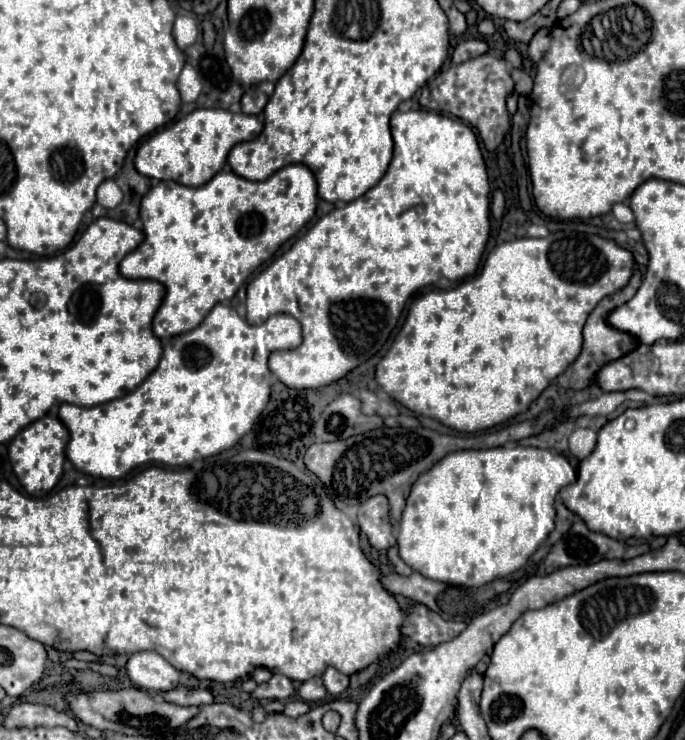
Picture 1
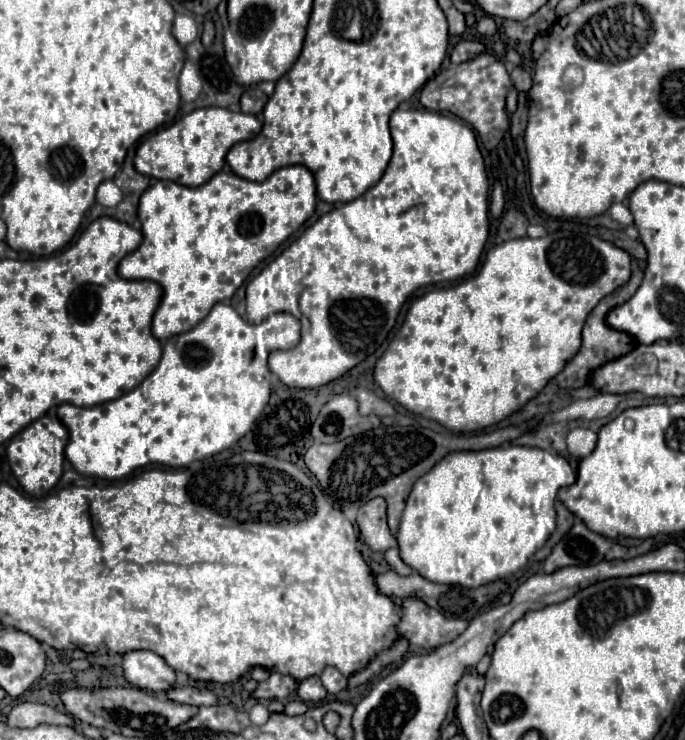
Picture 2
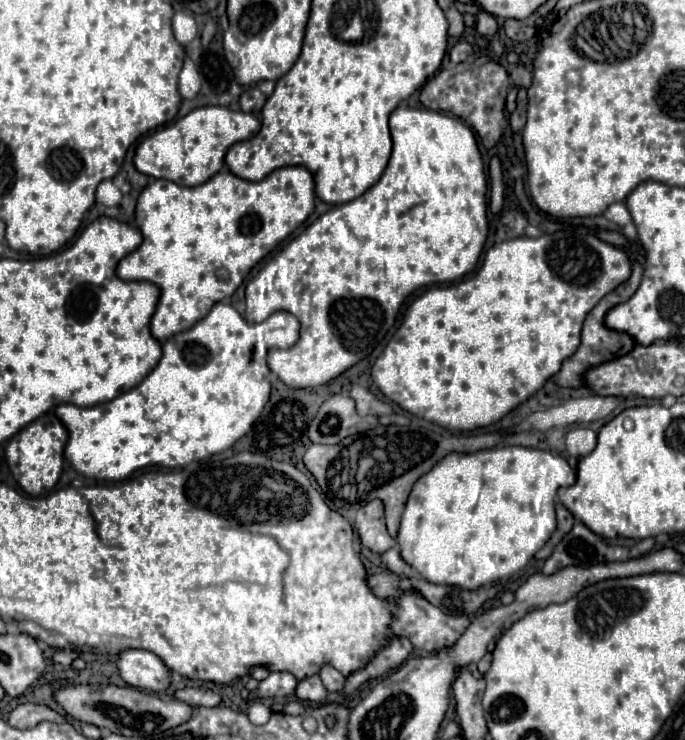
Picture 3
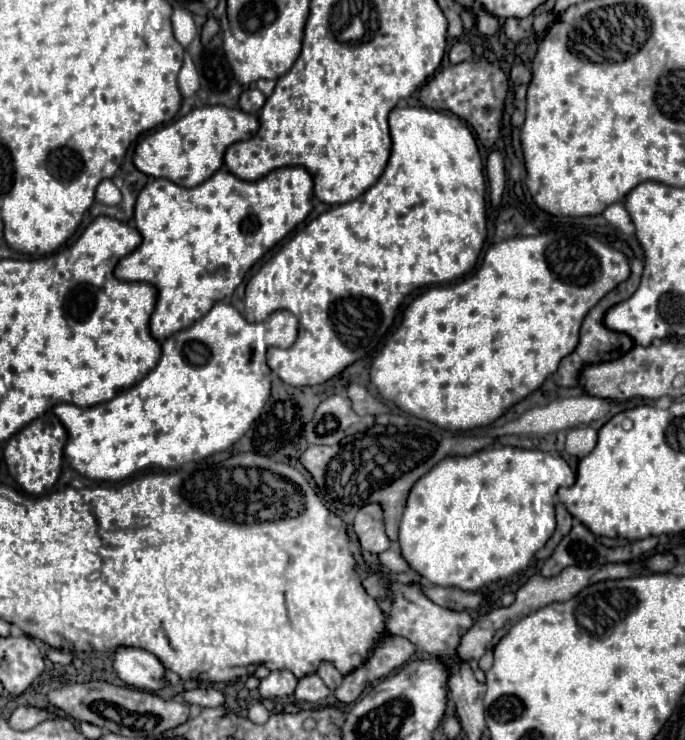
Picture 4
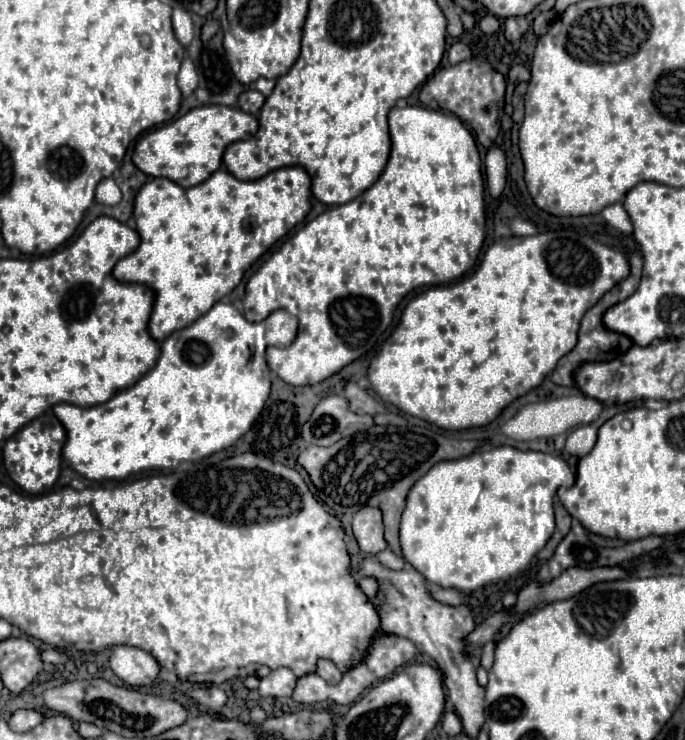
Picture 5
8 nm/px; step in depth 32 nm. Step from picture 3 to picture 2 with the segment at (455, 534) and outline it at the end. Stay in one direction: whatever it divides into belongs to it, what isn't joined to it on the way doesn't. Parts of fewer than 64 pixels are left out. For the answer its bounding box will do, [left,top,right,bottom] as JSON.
[396,446,576,588]

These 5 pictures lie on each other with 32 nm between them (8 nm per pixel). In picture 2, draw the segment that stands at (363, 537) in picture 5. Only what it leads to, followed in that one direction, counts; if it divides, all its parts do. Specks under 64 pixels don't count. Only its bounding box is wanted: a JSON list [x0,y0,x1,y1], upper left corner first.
[356,498,396,552]

